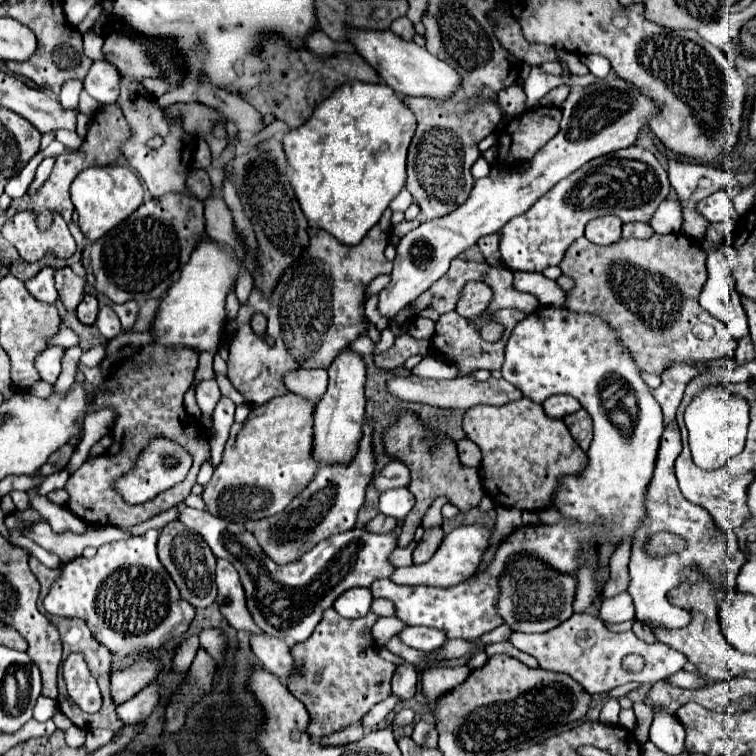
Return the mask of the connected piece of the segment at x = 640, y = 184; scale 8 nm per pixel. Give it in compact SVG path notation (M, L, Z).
M630 146L600 158L590 160L584 164L580 170L570 174L568 178L560 180L548 194L544 194L526 214L512 218L502 230L502 242L500 242L500 254L504 262L508 264L510 270L520 270L520 272L542 272L548 266L558 266L560 260L566 254L566 248L576 238L584 236L584 226L592 218L600 218L606 214L616 214L622 222L650 222L650 216L654 216L658 204L668 196L670 182L664 172L664 168L658 164L656 156L640 146Z

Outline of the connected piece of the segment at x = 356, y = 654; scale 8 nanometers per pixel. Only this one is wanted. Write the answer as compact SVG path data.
M326 610L326 616L322 616L312 636L290 648L296 672L286 678L286 686L310 714L310 724L306 726L308 736L320 738L340 732L342 728L360 722L374 704L388 698L396 664L382 660L374 652L376 644L370 636L370 628L376 620L378 616L374 612L348 620L334 610Z

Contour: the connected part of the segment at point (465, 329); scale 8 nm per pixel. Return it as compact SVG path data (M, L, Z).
M448 312L448 314L440 316L440 320L436 322L436 334L432 336L432 344L434 344L432 348L434 348L436 356L442 356L444 360L448 358L450 364L456 364L460 368L462 376L470 374L472 370L478 370L478 368L500 370L502 362L504 362L504 344L486 344L480 338L480 334L468 324L468 320L458 316L456 312Z

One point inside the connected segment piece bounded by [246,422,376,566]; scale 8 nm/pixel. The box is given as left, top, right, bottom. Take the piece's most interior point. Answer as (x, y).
(330, 504)

